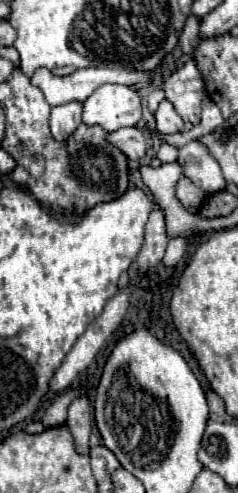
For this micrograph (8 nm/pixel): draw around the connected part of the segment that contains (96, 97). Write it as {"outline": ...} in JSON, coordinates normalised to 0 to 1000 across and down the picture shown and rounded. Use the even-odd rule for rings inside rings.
{"outline":[[[433,170],[349,207],[349,247],[374,256],[416,252],[450,268],[483,268],[517,256],[567,256],[592,243],[592,191],[525,170]]]}

